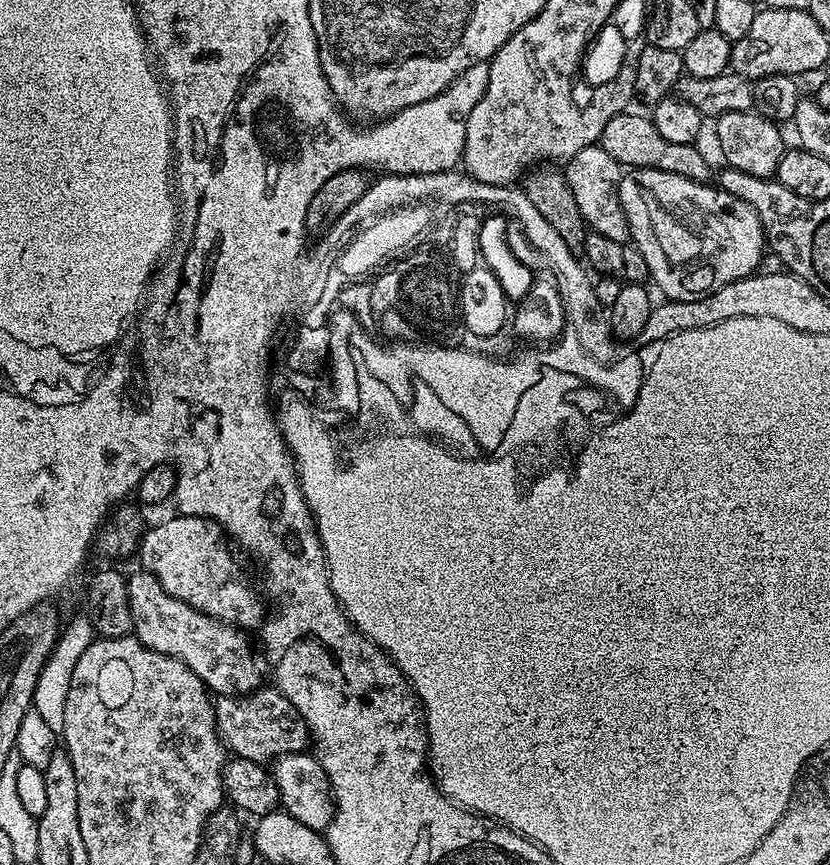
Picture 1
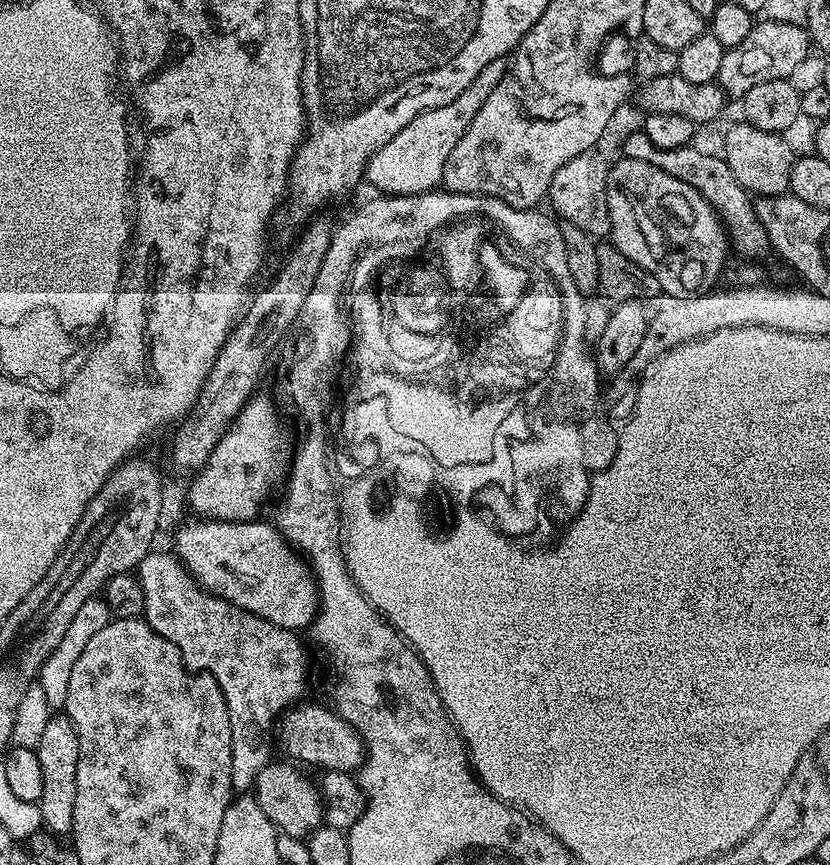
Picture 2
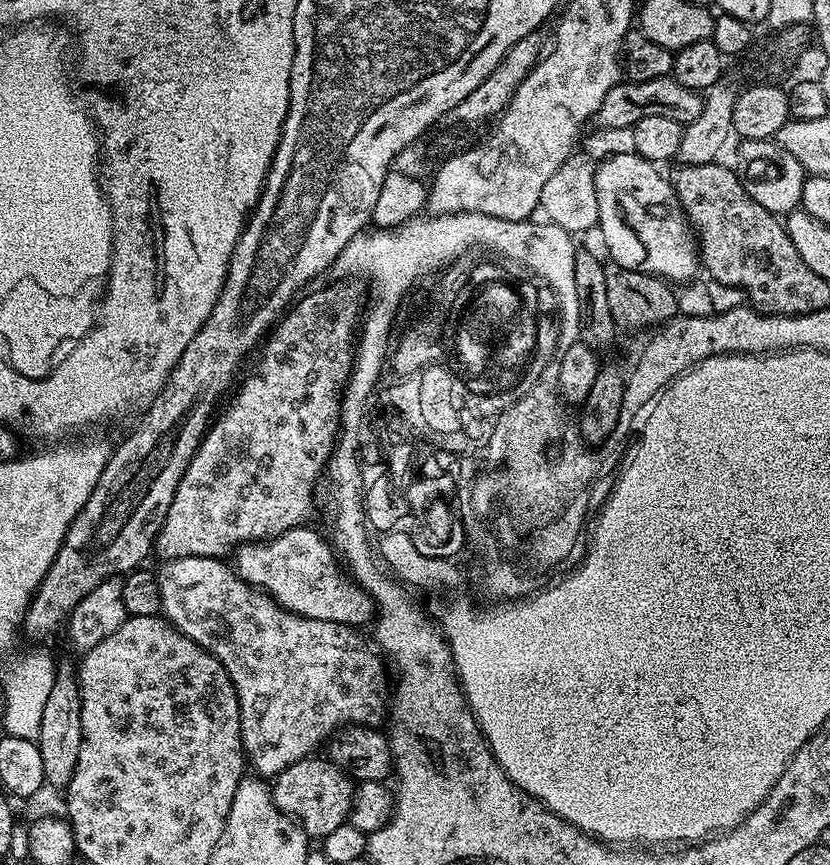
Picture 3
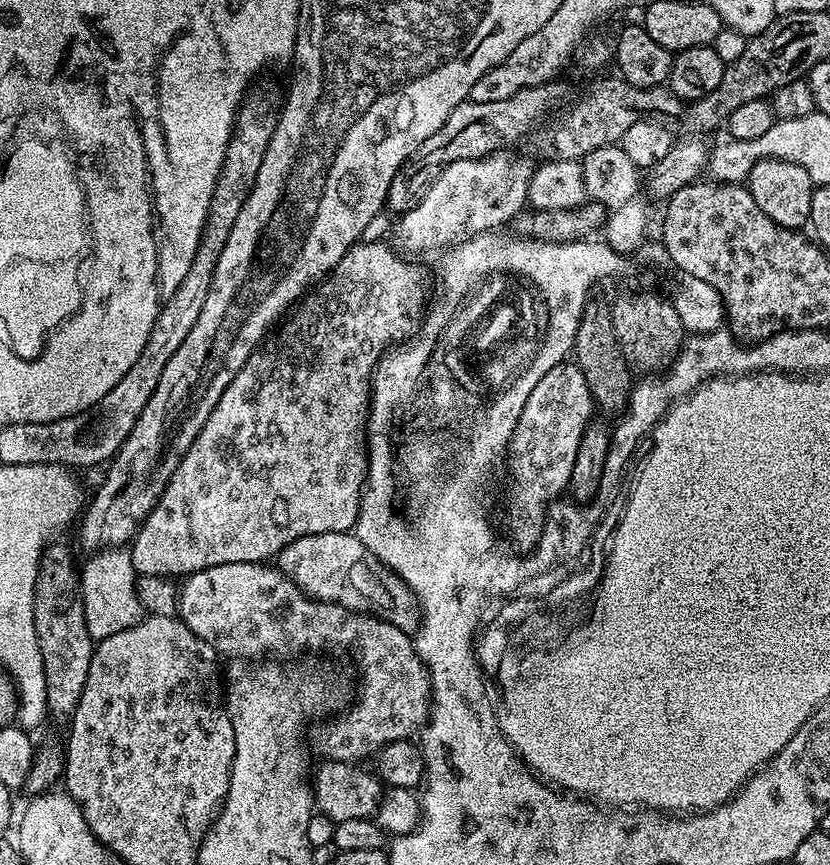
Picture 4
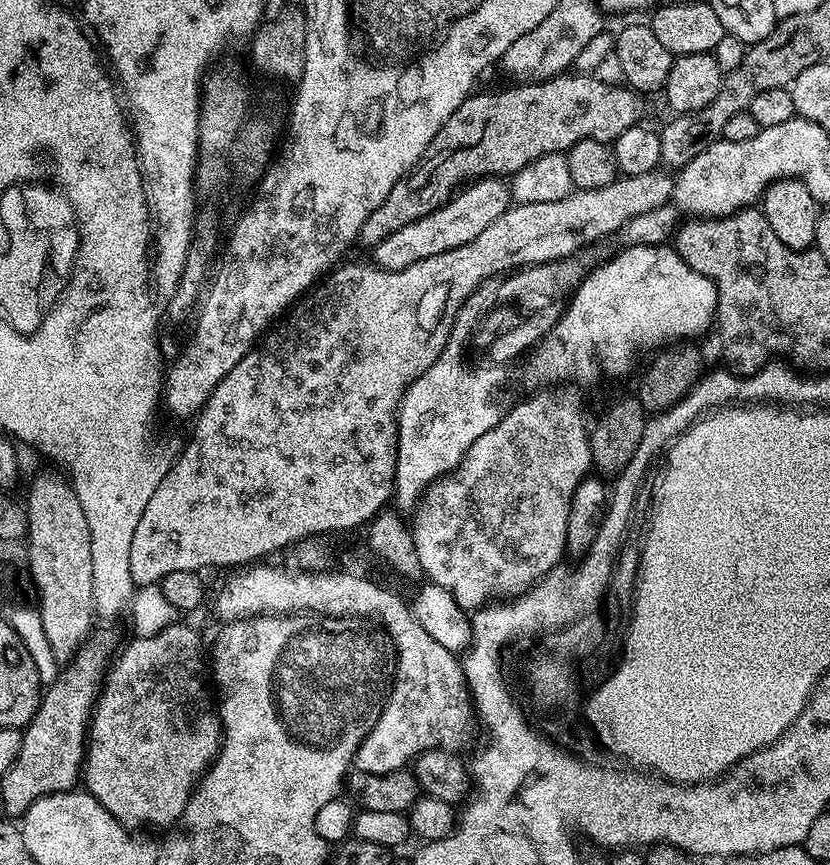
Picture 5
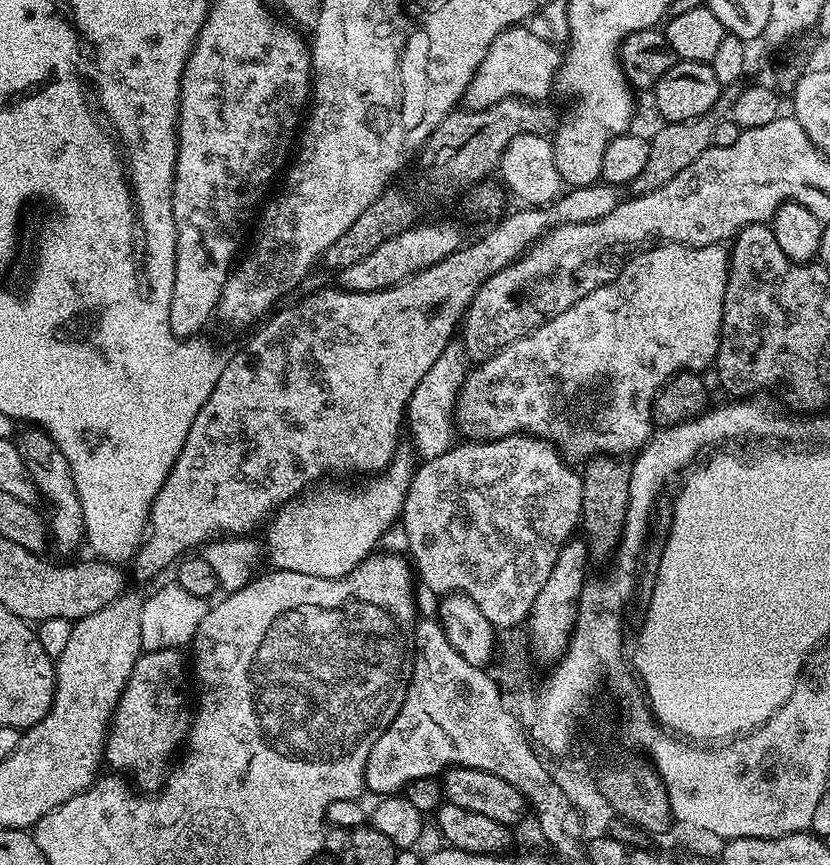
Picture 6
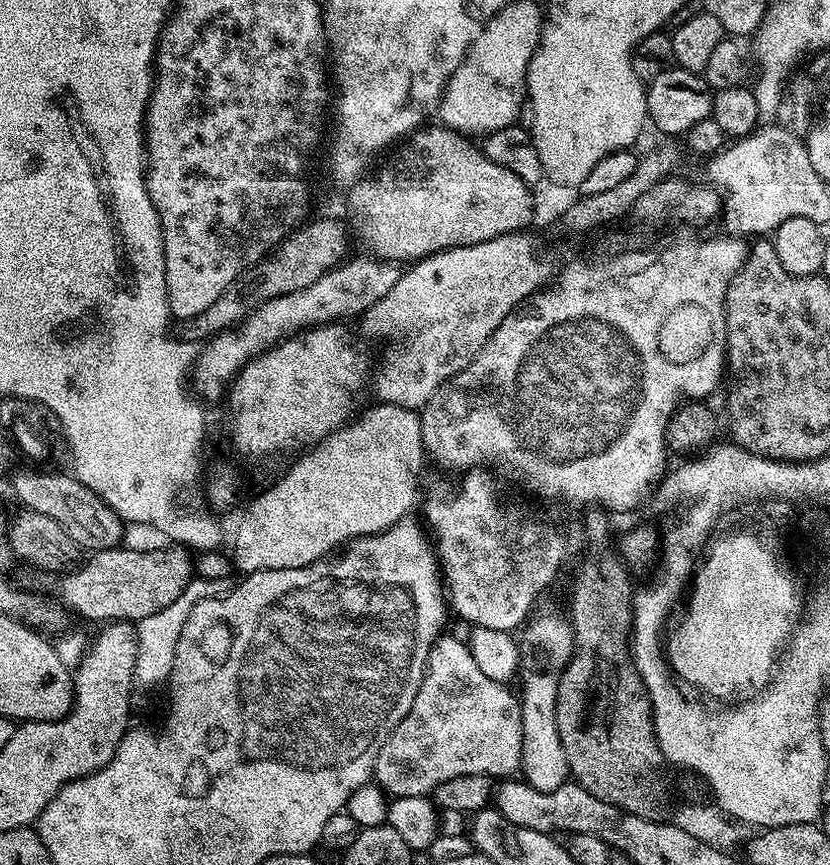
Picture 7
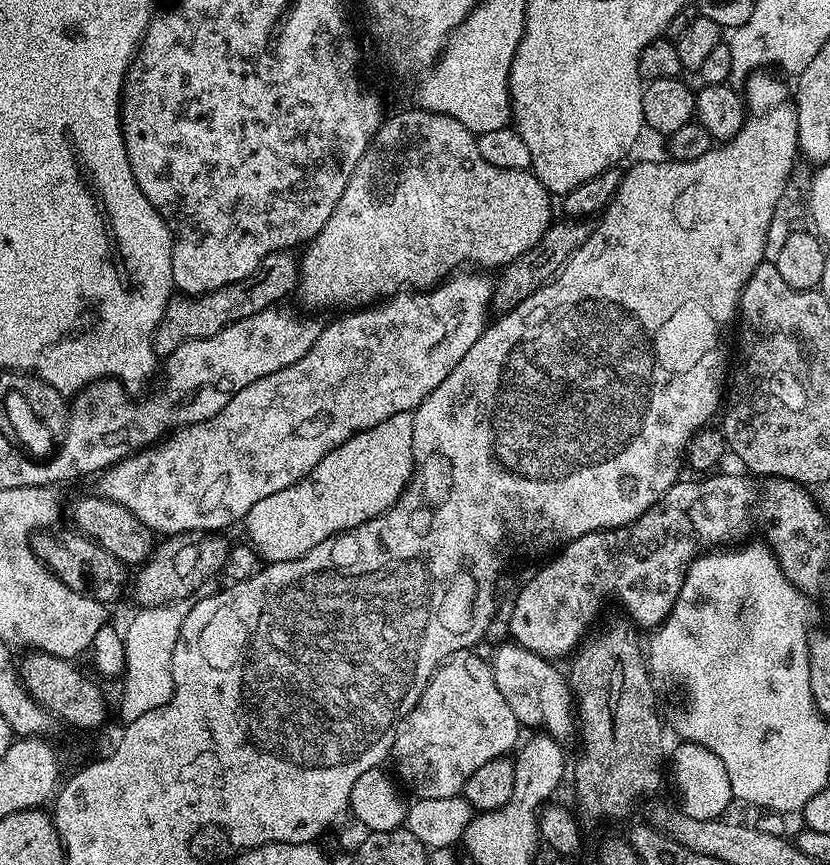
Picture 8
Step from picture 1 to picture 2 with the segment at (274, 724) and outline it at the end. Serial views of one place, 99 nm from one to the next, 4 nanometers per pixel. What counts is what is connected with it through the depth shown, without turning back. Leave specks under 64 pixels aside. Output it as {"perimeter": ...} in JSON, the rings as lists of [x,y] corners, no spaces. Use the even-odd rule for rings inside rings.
{"perimeter":[[[300,702],[289,707],[279,717],[278,740],[280,736],[280,748],[288,755],[285,757],[295,758],[301,765],[317,764],[324,772],[355,773],[364,764],[366,749],[354,726],[350,726],[350,722],[343,720],[331,707],[303,704]]]}

